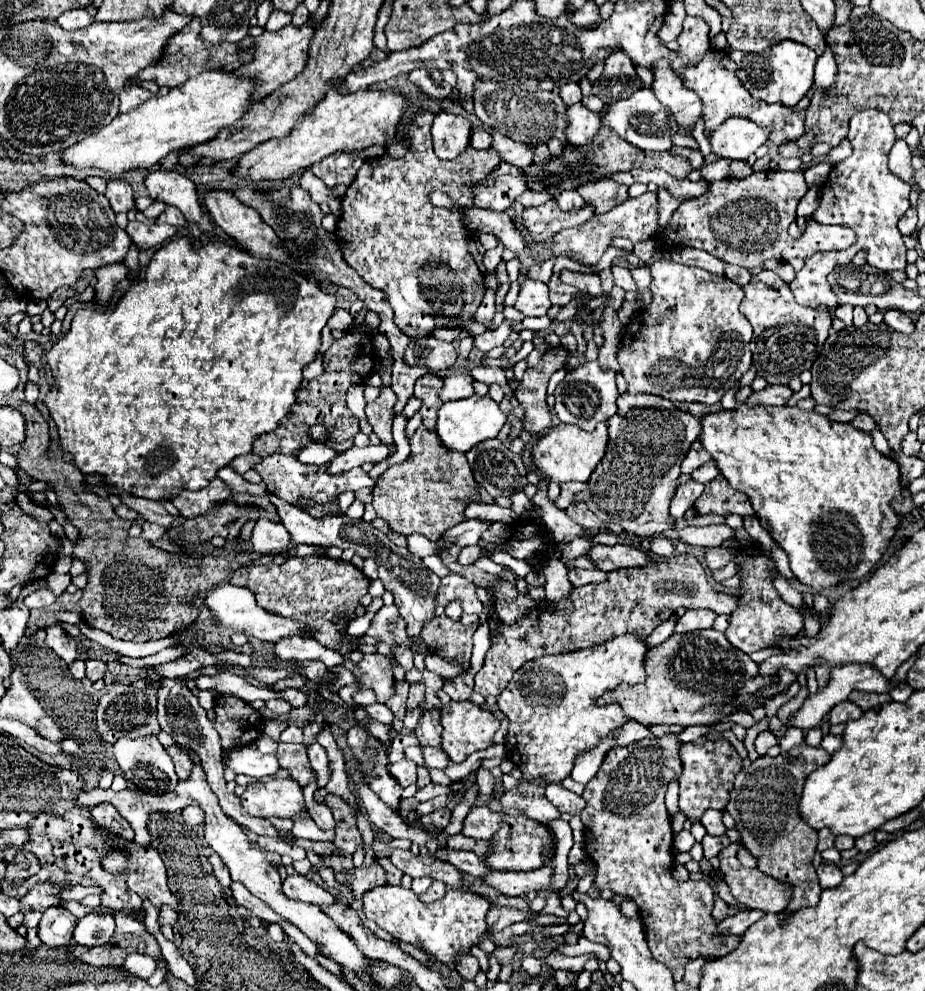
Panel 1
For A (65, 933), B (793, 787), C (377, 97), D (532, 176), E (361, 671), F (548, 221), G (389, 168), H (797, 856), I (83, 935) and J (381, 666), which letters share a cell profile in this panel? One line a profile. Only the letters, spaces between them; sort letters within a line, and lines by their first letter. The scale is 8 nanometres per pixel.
A
B H
C
D
E J
F
G
I

